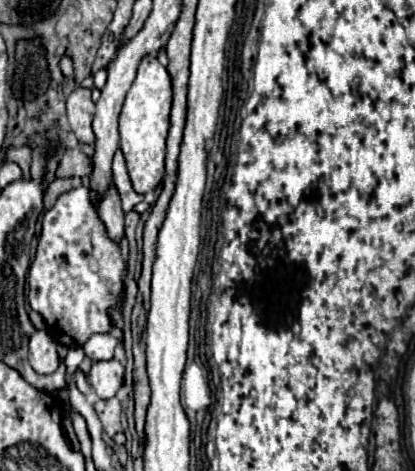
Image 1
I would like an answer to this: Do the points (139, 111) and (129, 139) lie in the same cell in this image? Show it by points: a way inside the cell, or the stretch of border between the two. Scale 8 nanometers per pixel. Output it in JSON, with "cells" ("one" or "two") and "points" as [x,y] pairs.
{"cells":"one","points":[[134,125]]}

